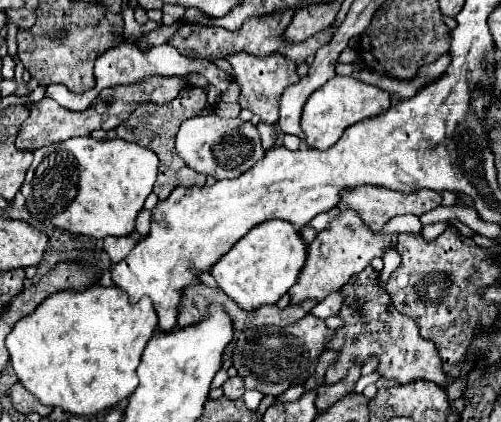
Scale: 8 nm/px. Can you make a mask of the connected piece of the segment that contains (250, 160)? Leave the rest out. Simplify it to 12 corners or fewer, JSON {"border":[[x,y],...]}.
{"border":[[185,119],[175,149],[191,169],[235,179],[263,157],[255,125]]}

